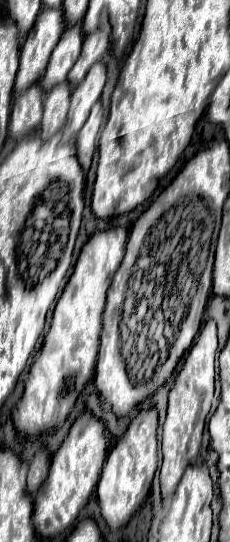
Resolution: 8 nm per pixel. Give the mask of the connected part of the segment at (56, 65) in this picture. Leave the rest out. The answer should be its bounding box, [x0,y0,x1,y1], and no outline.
[42,22,84,92]

